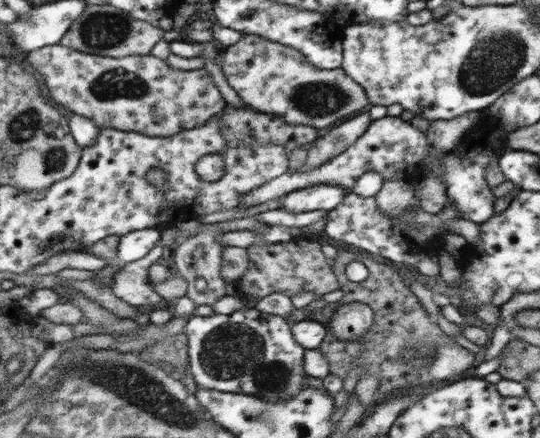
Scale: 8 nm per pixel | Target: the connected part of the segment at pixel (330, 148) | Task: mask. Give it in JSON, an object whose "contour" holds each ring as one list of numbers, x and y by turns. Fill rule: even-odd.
{"contour":[[362,113,360,116,356,116,338,126,333,126,332,130,325,135,322,134,321,138,318,137,308,147,306,162,300,168,289,173,302,174,302,172,308,172,308,170,317,168,326,161,336,158,338,154,342,154,344,150,355,144,372,122,370,115]]}

